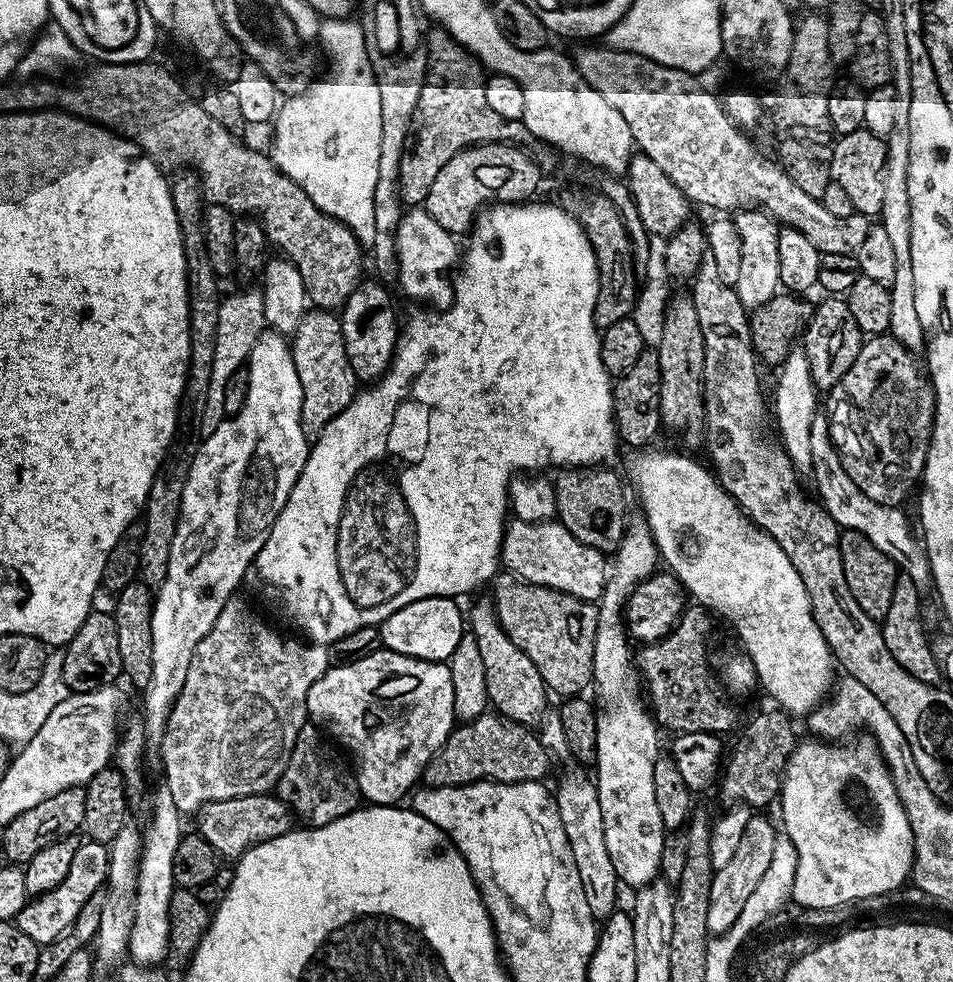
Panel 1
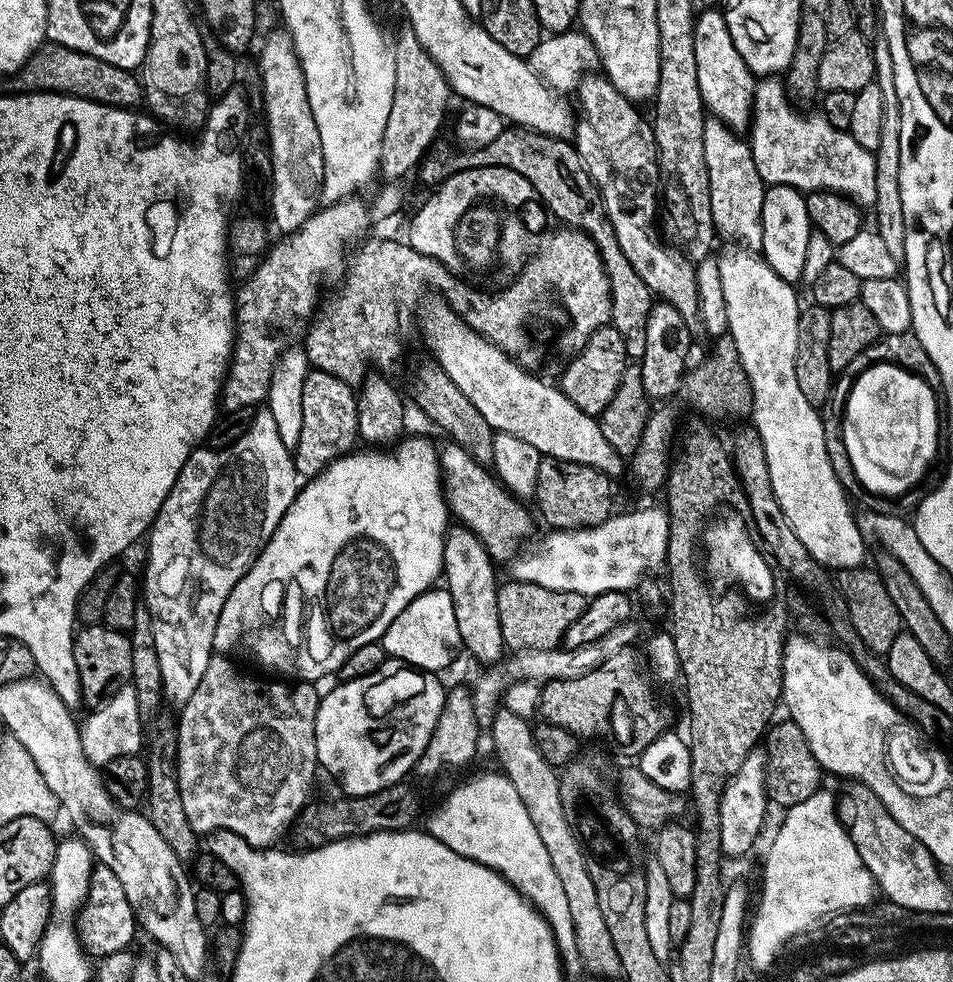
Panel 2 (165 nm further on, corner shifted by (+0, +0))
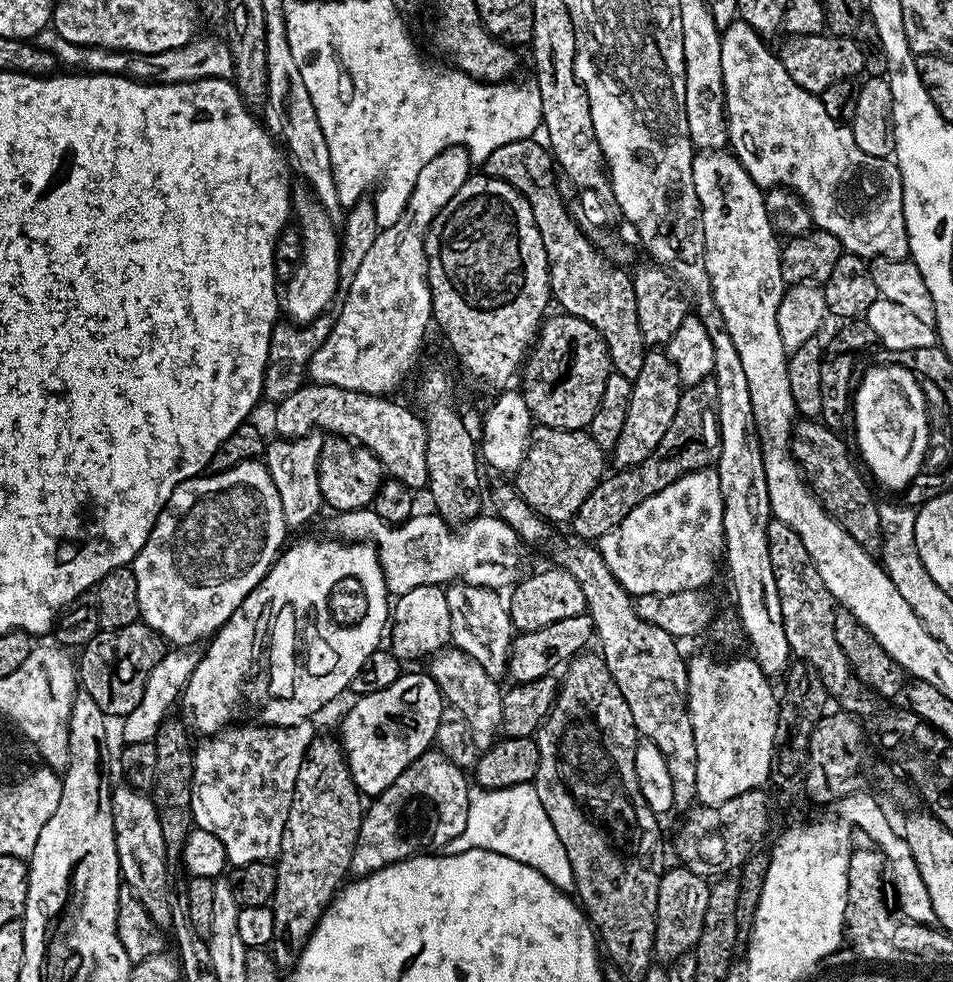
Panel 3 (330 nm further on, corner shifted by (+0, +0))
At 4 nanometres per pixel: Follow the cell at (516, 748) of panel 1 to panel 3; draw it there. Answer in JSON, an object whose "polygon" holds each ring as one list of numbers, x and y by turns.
{"polygon":[[449,646,442,652,435,653,427,661,426,671,436,680,440,695,449,705,457,707,464,715,469,734,480,750,495,744,501,735,502,722,502,688,497,681,478,662,474,662,467,654,455,646]]}

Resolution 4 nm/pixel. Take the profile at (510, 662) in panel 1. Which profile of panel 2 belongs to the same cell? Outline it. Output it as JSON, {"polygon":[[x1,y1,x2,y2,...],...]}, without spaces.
{"polygon":[[449,527,444,541,444,555,446,557,446,580,448,576,446,590,452,595,454,602,454,616,458,618,460,642,471,654,473,661,481,665,496,663,506,653,498,614,497,565,475,532,457,527]]}

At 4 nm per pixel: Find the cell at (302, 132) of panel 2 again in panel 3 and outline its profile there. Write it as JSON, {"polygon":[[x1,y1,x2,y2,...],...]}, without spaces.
{"polygon":[[306,186,292,188,292,211,295,227,300,231,300,260,295,263,293,276,282,292,282,312,293,325,307,326,325,315,324,311,337,299,342,288,340,279,340,240,333,220,326,214,316,195]]}

